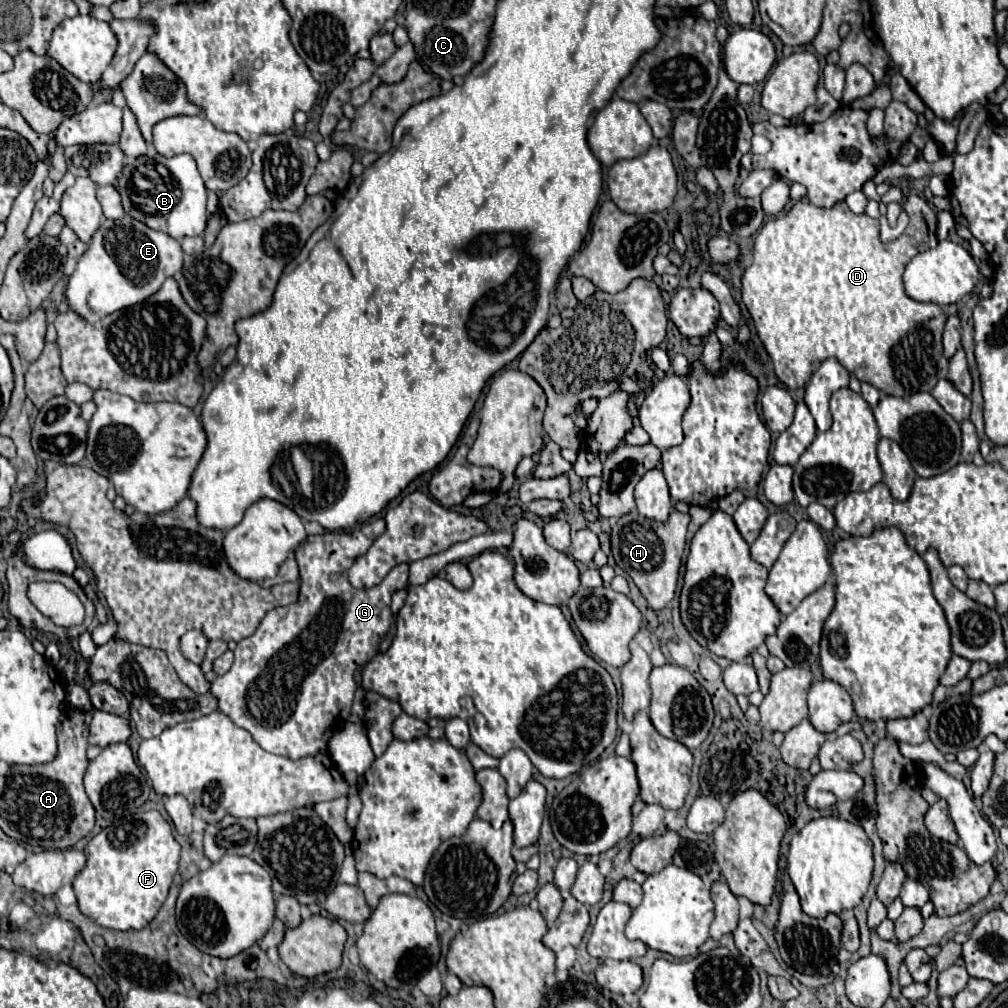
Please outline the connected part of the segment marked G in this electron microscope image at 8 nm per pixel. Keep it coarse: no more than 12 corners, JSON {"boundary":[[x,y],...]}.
{"boundary":[[384,519],[296,549],[300,597],[212,683],[220,711],[290,759],[326,749],[408,573],[346,571]]}

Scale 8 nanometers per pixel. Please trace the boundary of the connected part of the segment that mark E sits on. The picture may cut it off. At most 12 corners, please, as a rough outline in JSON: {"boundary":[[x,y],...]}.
{"boundary":[[104,219],[68,279],[96,323],[182,269],[170,235]]}

